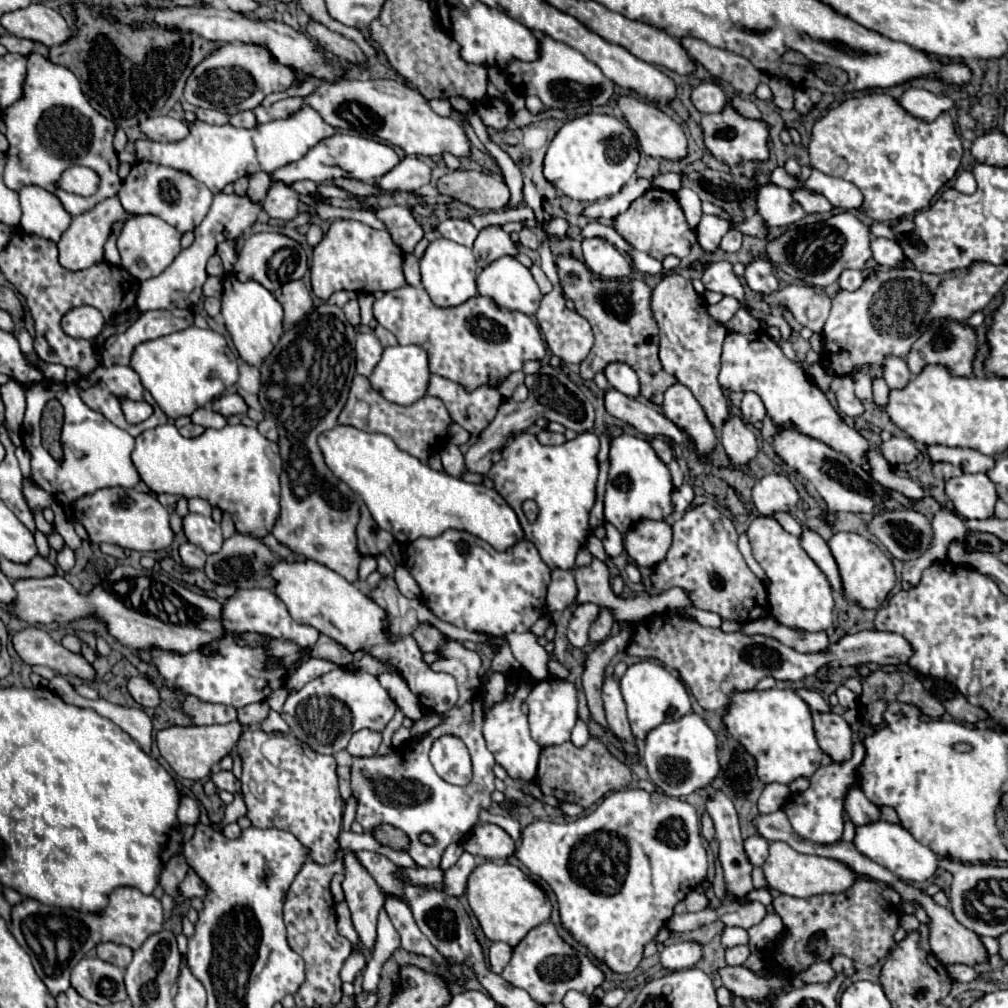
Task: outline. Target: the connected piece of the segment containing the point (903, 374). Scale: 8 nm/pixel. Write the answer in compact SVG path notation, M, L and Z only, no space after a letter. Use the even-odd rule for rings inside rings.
M886 356L882 370L884 370L884 380L890 388L904 388L906 382L910 380L910 370L906 366L906 360L900 356Z

